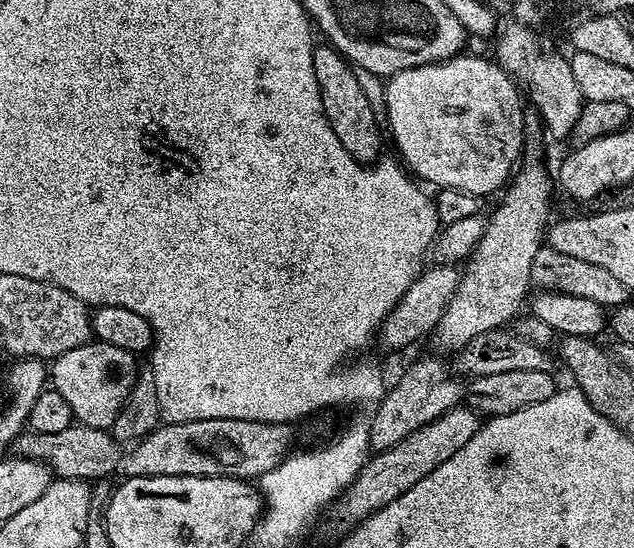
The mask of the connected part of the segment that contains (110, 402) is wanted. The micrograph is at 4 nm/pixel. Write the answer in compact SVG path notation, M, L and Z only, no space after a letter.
M88 342L73 350L63 353L62 356L54 359L51 364L51 386L63 399L67 406L71 406L73 419L78 424L86 424L92 428L112 429L119 410L129 401L131 390L137 381L139 371L138 357L127 350L119 350L119 346L111 346L100 342Z

